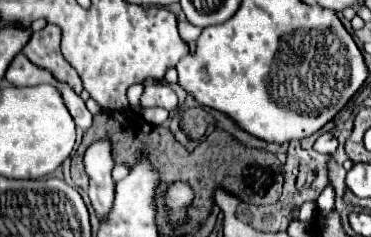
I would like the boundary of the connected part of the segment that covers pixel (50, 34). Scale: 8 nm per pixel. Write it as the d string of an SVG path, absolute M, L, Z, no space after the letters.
M48 24L40 32L34 32L30 42L24 48L24 56L32 60L42 70L48 70L58 82L70 84L76 94L82 92L82 80L76 74L74 68L66 62L66 58L60 52L60 28L54 24Z

